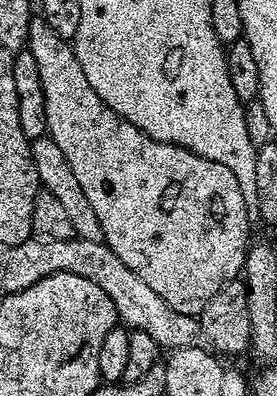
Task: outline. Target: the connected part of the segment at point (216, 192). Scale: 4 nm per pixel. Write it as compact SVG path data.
M31 18L30 32L26 35L26 42L32 57L36 57L36 66L40 68L40 85L44 85L44 113L46 114L48 138L56 141L56 145L60 145L68 165L72 165L72 173L76 173L76 181L80 181L80 189L84 189L84 197L88 197L88 202L92 204L96 218L100 220L102 238L106 246L112 249L112 253L116 253L116 257L120 257L120 261L124 261L124 265L128 265L128 269L132 269L132 273L136 273L136 277L140 277L140 281L145 281L159 297L164 297L164 301L168 301L168 305L172 305L172 309L176 309L176 313L201 316L204 305L208 305L208 301L212 301L212 297L216 297L216 293L220 293L220 289L224 285L239 278L246 265L246 252L252 242L252 236L250 236L252 220L246 212L244 193L238 183L238 178L234 176L232 169L224 169L224 165L220 165L216 161L208 161L188 149L177 147L174 143L156 141L152 137L148 137L148 133L136 129L136 125L120 118L102 100L100 93L96 93L96 89L92 89L92 85L88 85L88 77L84 77L84 69L80 69L80 61L76 57L73 46L67 40L62 39L60 33L56 33L56 29L52 29L52 25L48 25L45 19Z

